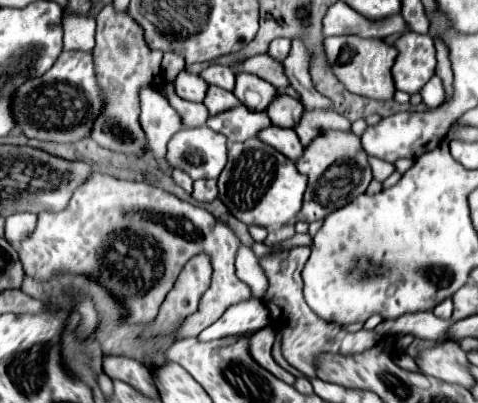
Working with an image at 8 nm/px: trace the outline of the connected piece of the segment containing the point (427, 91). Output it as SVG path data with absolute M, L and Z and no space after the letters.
M431 77L419 93L421 93L423 103L425 103L427 107L439 107L439 105L443 103L443 87L441 87L441 79L439 79L439 77Z

